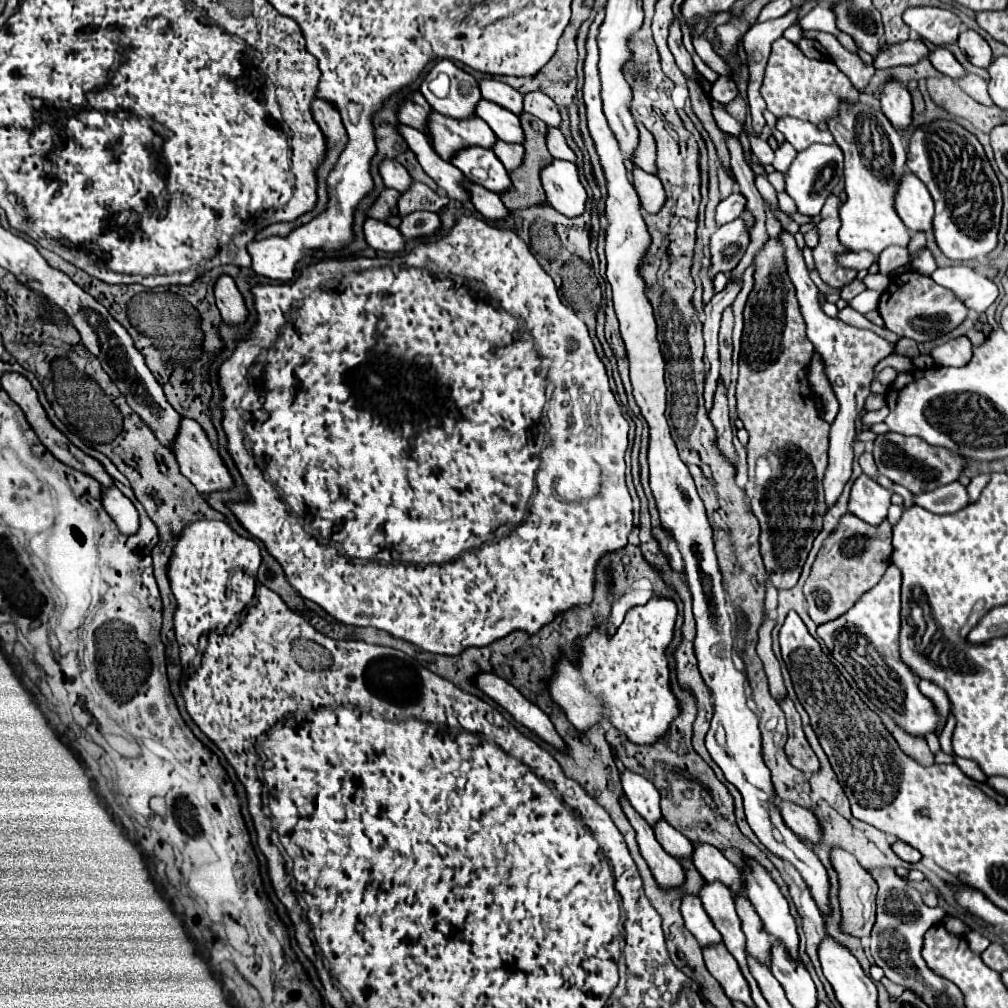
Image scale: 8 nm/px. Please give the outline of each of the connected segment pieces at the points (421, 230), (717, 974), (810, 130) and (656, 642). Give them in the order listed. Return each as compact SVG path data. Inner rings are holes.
M411 212L401 218L399 232L405 238L421 238L437 232L441 226L439 216L435 212Z
M723 942L705 946L703 956L705 956L707 970L721 984L725 994L731 1000L741 1000L741 1002L747 1002L749 1006L753 1006L751 992L747 990L747 982L745 982L745 978L743 978L743 974L739 970L739 964L731 956L731 952L723 946Z
M777 118L775 128L785 136L785 140L797 150L805 150L811 144L833 144L831 132L829 130L819 130L815 124L811 122L803 122L799 118Z
M653 596L645 606L635 606L627 612L625 622L613 638L607 638L605 630L595 628L581 642L579 666L571 666L563 658L555 670L555 678L551 678L551 696L563 706L577 730L587 730L587 726L601 722L605 716L635 744L653 744L669 730L671 720L679 714L677 700L667 682L669 664L665 658L665 648L673 638L675 618L675 602Z

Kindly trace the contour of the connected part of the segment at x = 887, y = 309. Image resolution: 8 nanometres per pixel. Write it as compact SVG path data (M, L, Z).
M911 270L891 278L891 284L883 292L877 310L885 320L885 328L915 342L929 342L951 332L967 318L969 312L967 306L963 306L963 302L955 294L951 294L951 290L935 284L931 276Z

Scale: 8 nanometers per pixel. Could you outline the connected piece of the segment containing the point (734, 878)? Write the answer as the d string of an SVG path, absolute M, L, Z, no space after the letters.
M693 842L693 854L691 854L691 862L697 868L697 872L707 880L713 882L715 878L719 878L719 882L731 886L733 882L737 882L739 886L743 884L741 880L741 870L737 866L733 866L715 846L711 844L703 844L703 842Z

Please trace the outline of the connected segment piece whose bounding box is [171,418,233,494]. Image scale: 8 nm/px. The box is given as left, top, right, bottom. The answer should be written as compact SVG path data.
M181 418L179 432L177 432L175 440L171 442L171 448L173 448L175 456L177 456L179 466L181 466L181 474L189 478L189 482L197 488L199 494L209 494L209 492L215 492L215 490L221 490L221 488L227 490L227 488L233 486L233 480L231 480L231 474L229 474L227 466L223 464L221 456L211 446L211 442L207 440L203 428L195 420Z

